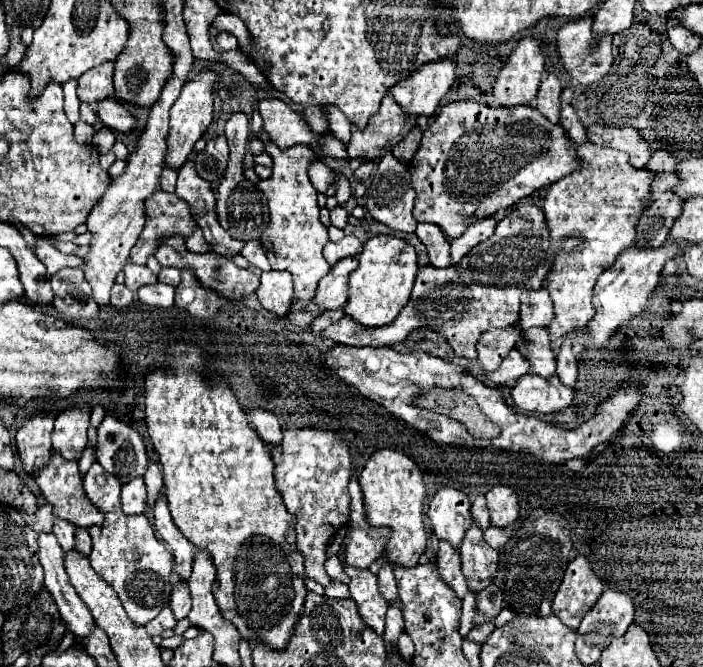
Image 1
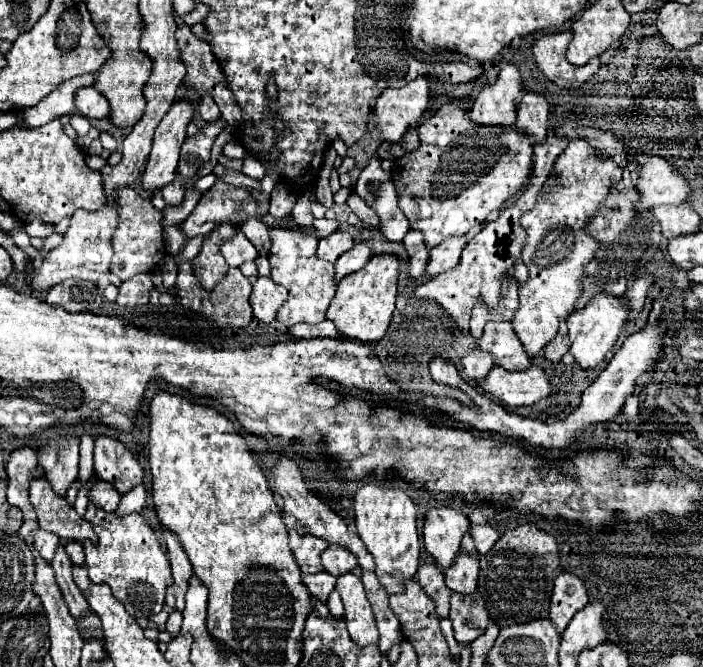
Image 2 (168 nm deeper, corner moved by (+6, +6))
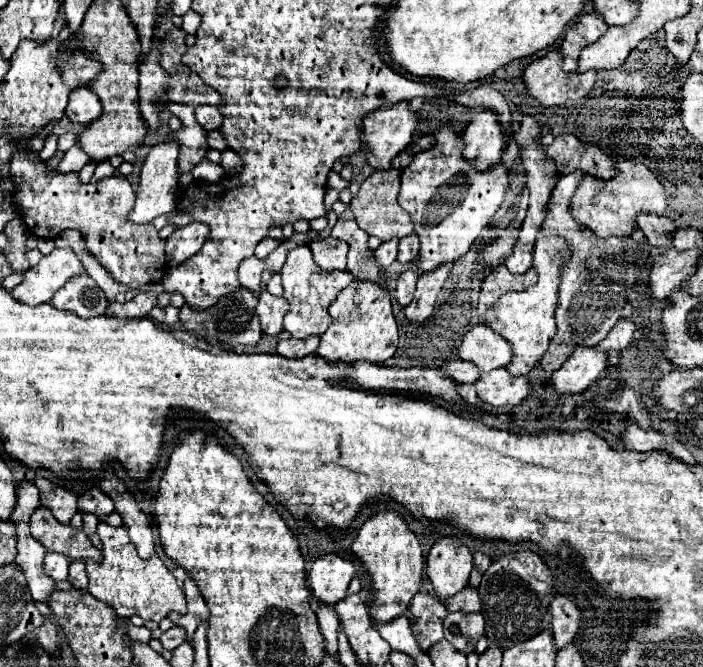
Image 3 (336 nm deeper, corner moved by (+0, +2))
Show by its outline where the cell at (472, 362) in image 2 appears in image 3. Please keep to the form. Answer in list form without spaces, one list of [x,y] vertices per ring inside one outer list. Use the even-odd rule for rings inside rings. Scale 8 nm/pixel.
[[[452,360],[442,366],[442,370],[448,372],[458,384],[474,384],[482,374],[474,364],[468,364],[466,360]]]

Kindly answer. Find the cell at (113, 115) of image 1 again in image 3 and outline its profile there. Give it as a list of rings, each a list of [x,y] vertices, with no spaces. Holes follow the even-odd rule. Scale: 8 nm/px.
[[[76,88],[76,92],[72,92],[68,100],[66,116],[78,124],[92,124],[94,120],[98,120],[98,116],[102,116],[100,98],[96,98],[90,88]]]

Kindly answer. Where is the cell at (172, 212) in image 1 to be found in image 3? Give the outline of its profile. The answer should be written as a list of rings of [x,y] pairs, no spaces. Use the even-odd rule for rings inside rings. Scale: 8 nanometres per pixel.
[[[16,150],[10,162],[10,178],[14,182],[16,210],[28,226],[30,234],[38,238],[56,238],[58,232],[74,228],[86,236],[88,250],[114,276],[116,282],[138,290],[156,282],[164,274],[164,240],[158,236],[154,224],[132,224],[126,216],[134,208],[134,190],[124,176],[110,176],[96,184],[82,184],[78,172],[62,174],[46,168],[46,160],[38,152]]]

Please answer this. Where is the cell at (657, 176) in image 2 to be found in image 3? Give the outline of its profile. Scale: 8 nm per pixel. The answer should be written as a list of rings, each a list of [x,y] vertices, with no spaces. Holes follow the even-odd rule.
[[[618,160],[616,168],[620,174],[606,182],[594,182],[590,176],[584,178],[584,182],[576,188],[574,196],[570,198],[572,216],[580,220],[586,228],[594,230],[600,238],[606,238],[610,234],[626,236],[636,230],[636,216],[638,214],[664,214],[668,208],[668,196],[662,186],[662,182],[656,178],[656,174],[634,160]]]

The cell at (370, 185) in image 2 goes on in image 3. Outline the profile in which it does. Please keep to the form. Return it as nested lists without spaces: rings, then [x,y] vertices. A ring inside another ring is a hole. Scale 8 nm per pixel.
[[[412,232],[410,236],[406,236],[406,238],[400,240],[398,260],[400,262],[412,262],[416,258],[416,254],[418,254],[418,248],[420,248],[420,244],[416,240],[416,232]]]

